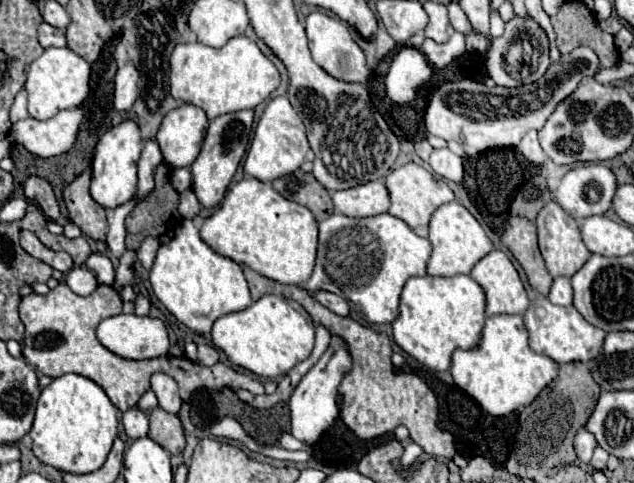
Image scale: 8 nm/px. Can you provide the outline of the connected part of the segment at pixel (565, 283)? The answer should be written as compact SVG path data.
M557 277L553 281L553 287L549 291L549 301L561 307L573 305L573 289L571 289L571 279L569 277Z

